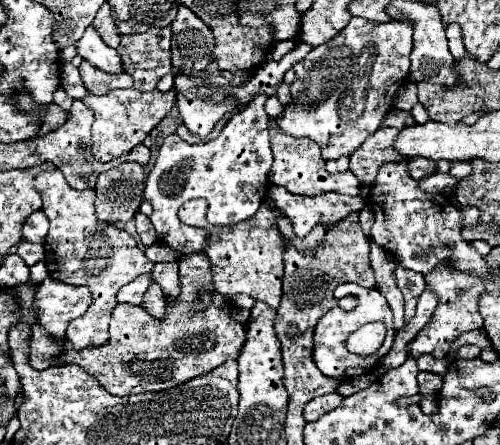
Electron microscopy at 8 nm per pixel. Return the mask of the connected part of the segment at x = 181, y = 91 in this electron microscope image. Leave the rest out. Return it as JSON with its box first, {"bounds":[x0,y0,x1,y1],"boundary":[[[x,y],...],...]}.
{"bounds":[174,41,312,137],"boundary":[[[296,41],[296,45],[294,45],[292,51],[288,51],[280,61],[268,61],[268,63],[264,63],[264,67],[260,71],[256,71],[252,75],[252,79],[248,83],[244,83],[244,85],[232,85],[222,75],[208,75],[208,77],[186,77],[186,75],[178,75],[174,79],[176,105],[178,105],[178,111],[180,111],[180,117],[182,117],[184,125],[192,133],[196,133],[200,137],[206,137],[224,115],[228,115],[232,111],[244,109],[260,93],[262,95],[274,95],[278,83],[284,77],[284,73],[292,67],[292,63],[298,63],[300,59],[304,59],[310,53],[310,49],[312,49],[310,43]]]}

